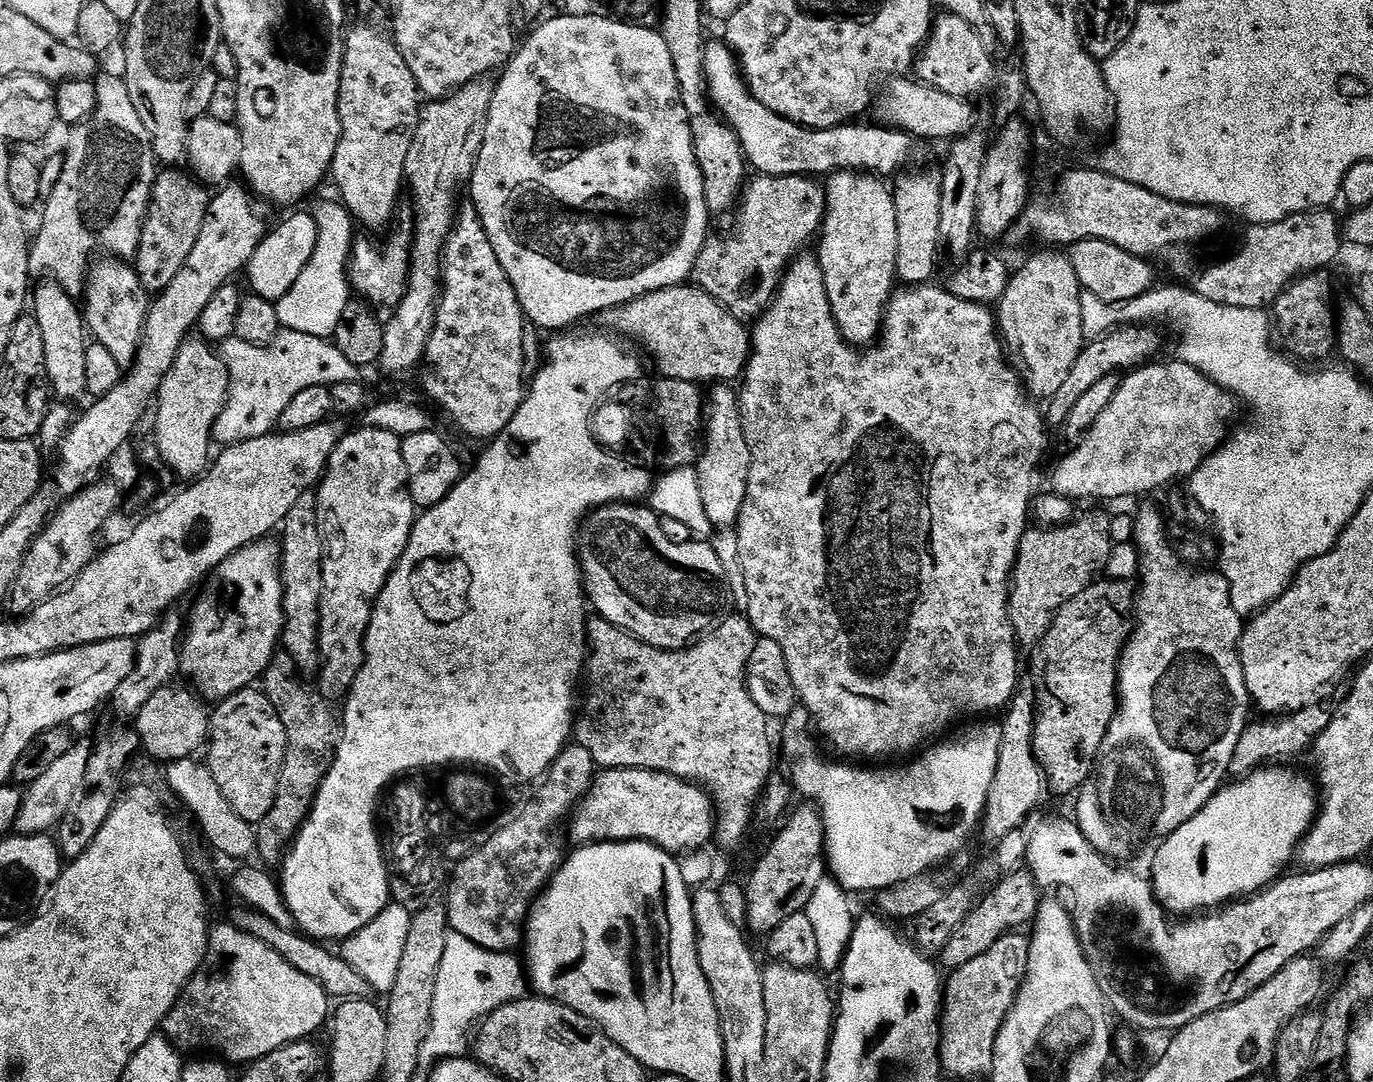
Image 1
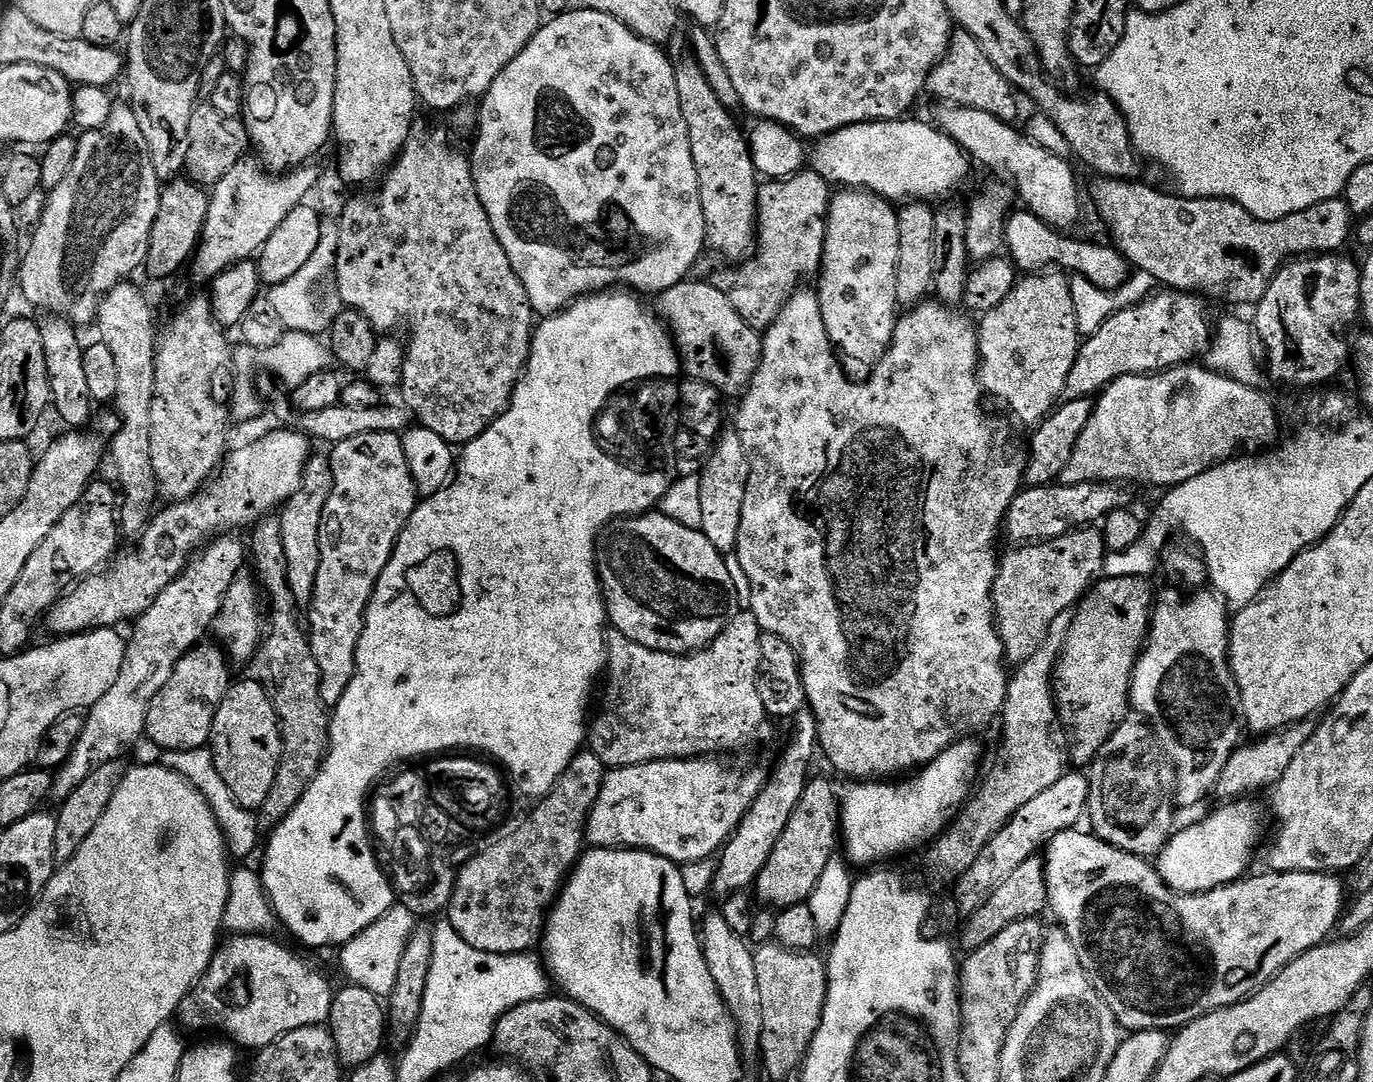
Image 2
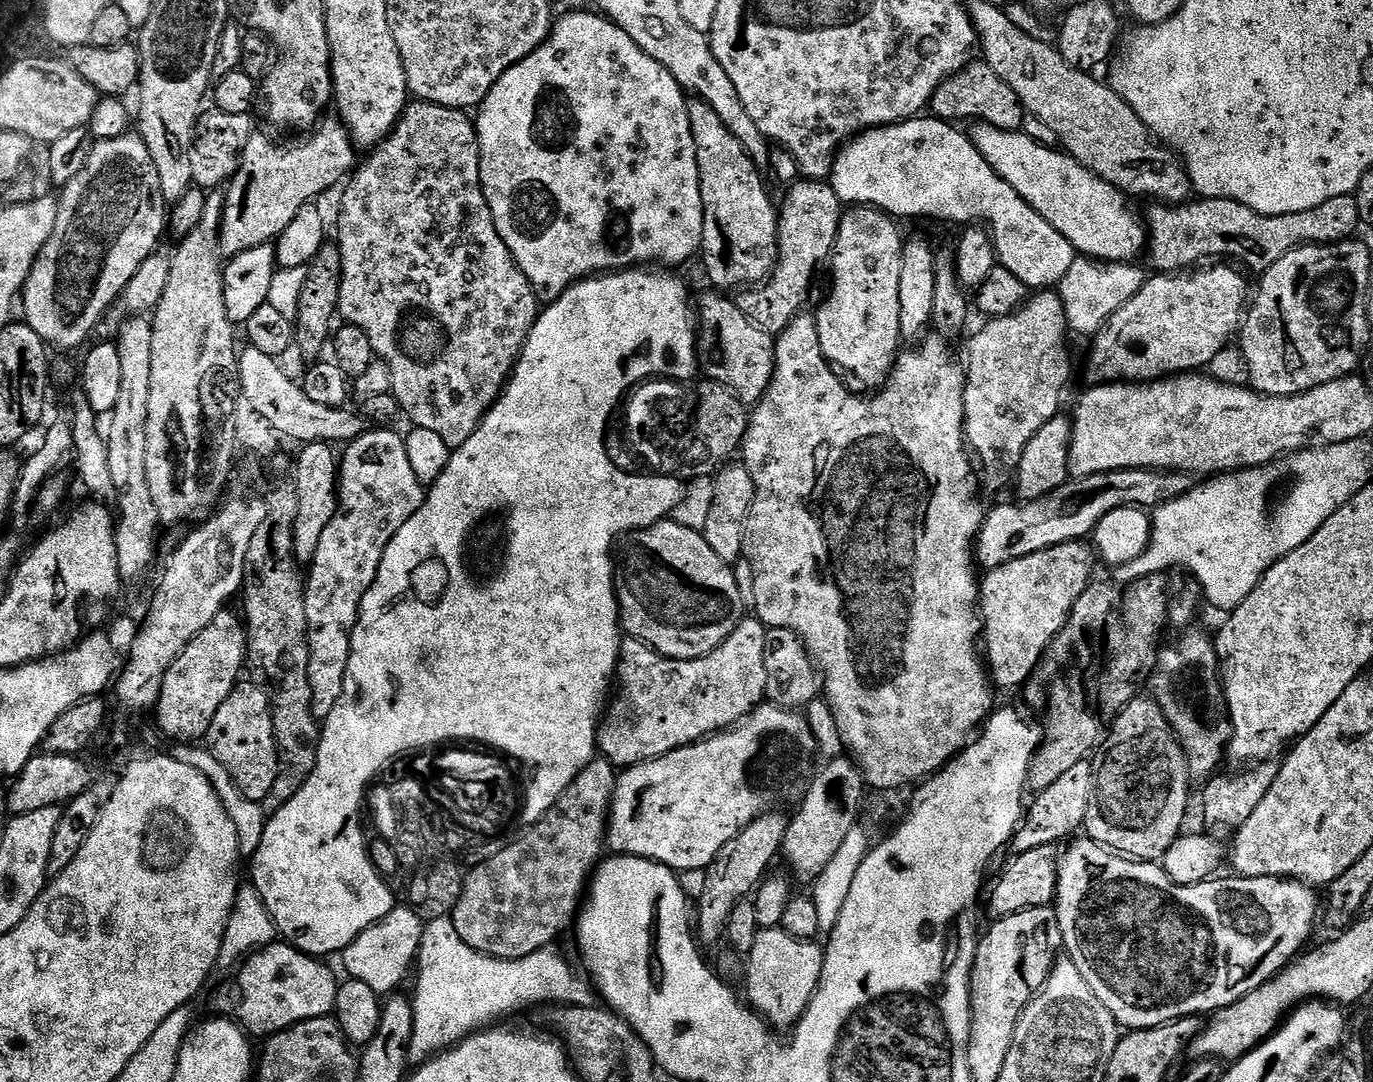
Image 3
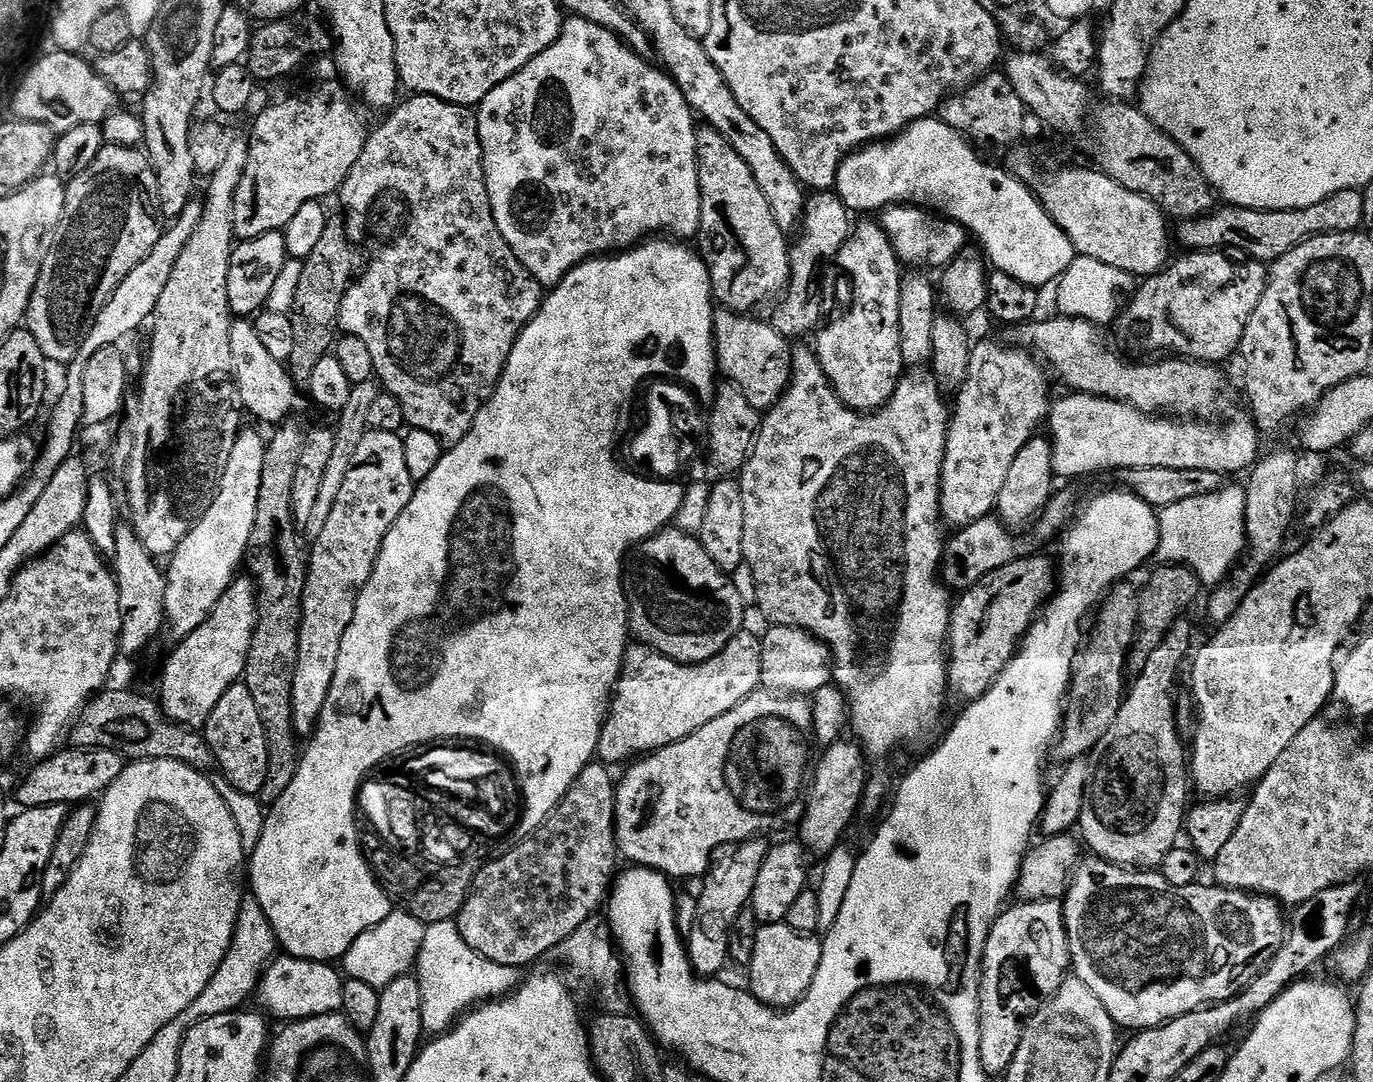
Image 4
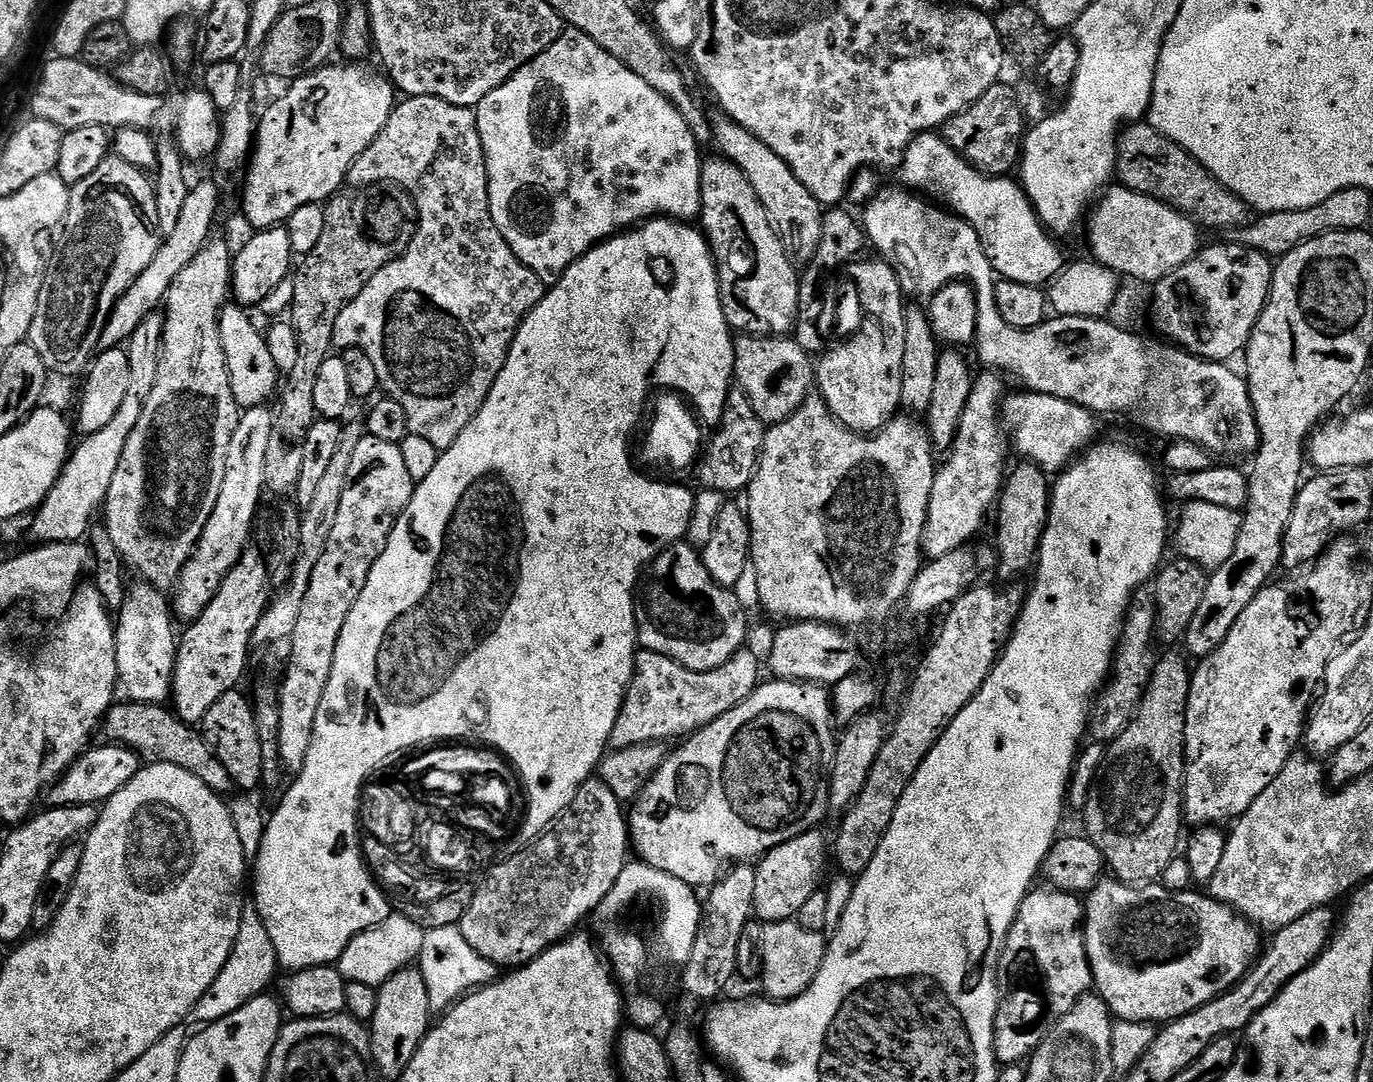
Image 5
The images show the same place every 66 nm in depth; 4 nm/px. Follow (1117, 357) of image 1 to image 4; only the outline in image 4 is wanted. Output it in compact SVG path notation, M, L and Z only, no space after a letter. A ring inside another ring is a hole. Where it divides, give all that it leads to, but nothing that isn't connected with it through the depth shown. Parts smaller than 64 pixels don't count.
M1192 250L1192 251L1189 251L1187 254L1184 254L1184 257L1182 257L1181 260L1176 260L1176 261L1175 260L1176 259L1173 259L1171 263L1167 265L1166 270L1161 270L1157 272L1156 275L1147 277L1147 279L1145 279L1143 283L1141 283L1139 287L1137 287L1127 307L1125 307L1123 311L1121 311L1114 325L1114 331L1116 331L1117 334L1121 336L1122 339L1124 339L1125 349L1123 348L1123 351L1125 353L1128 353L1128 352L1164 352L1160 354L1167 354L1169 357L1172 357L1172 358L1183 358L1185 360L1195 360L1202 364L1214 364L1217 366L1223 365L1222 363L1223 360L1228 360L1231 358L1231 356L1235 357L1237 355L1240 343L1242 342L1242 334L1246 330L1246 322L1250 322L1250 314L1254 314L1254 306L1258 306L1258 302L1260 301L1260 299L1262 298L1262 294L1266 290L1266 282L1268 281L1268 268L1265 267L1265 265L1261 263L1261 261L1259 260L1254 260L1251 258L1241 258L1239 255L1229 254L1227 251L1224 251L1224 250L1213 250L1210 252L1197 252L1195 250Z

